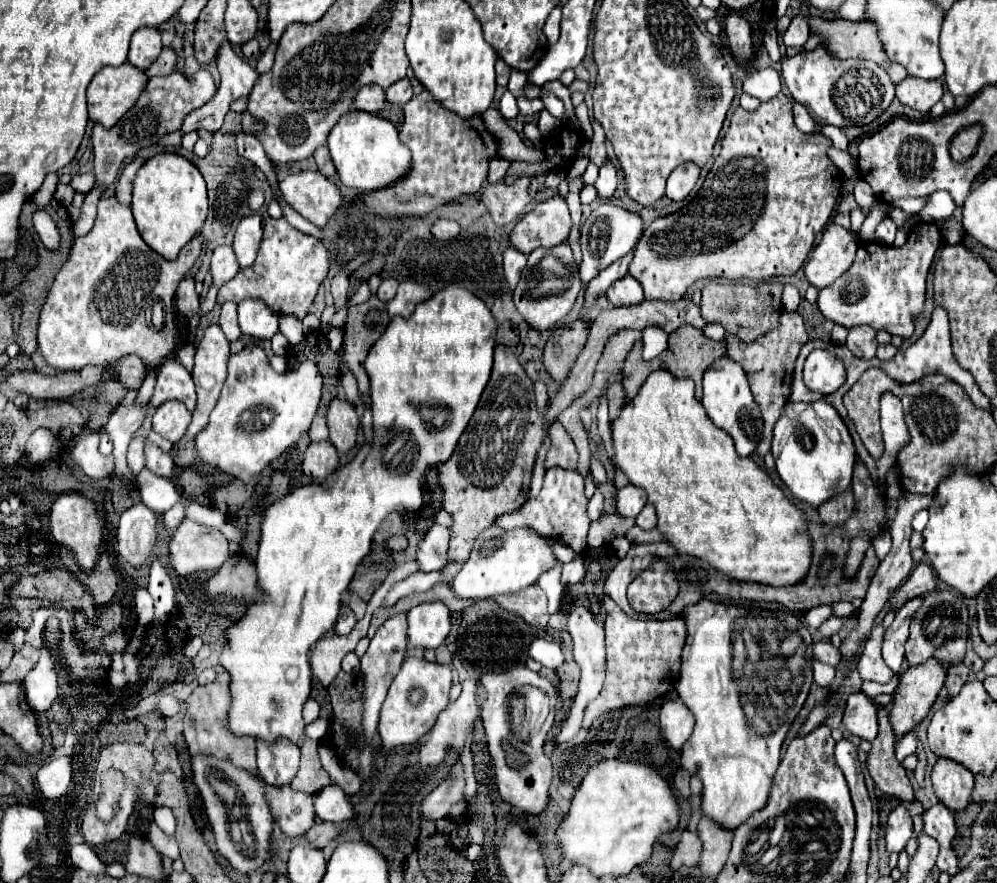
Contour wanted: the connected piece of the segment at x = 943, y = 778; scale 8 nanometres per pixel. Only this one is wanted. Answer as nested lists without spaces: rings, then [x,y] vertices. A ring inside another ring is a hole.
[[[939,758],[931,772],[931,782],[937,798],[953,812],[965,810],[971,804],[973,774],[949,758]]]

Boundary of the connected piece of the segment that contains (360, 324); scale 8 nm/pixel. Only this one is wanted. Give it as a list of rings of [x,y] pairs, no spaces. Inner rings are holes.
[[[371,296],[369,302],[359,306],[349,306],[349,318],[345,324],[345,340],[347,340],[347,364],[357,378],[361,394],[369,392],[369,378],[363,368],[369,348],[381,336],[381,332],[389,324],[389,314],[385,302],[377,296]]]

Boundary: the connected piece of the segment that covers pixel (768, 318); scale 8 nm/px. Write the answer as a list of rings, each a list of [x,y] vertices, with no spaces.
[[[712,280],[703,288],[701,298],[701,316],[707,322],[715,322],[723,326],[729,334],[737,336],[741,342],[753,342],[757,336],[763,336],[765,332],[771,332],[777,328],[779,316],[783,312],[781,302],[783,284],[768,282],[757,286],[738,283],[719,283]]]

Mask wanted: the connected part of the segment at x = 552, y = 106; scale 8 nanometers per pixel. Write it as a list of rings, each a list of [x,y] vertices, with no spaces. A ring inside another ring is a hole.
[[[541,94],[541,100],[545,104],[545,110],[549,110],[557,120],[561,120],[565,116],[565,106],[563,106],[563,102],[557,96],[553,96],[553,94],[547,94],[547,96]]]

